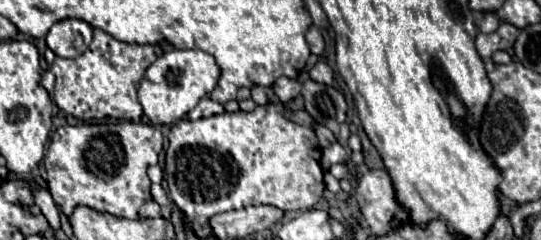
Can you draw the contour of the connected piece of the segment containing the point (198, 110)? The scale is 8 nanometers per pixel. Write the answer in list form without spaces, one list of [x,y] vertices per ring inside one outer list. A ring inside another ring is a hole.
[[[203,97],[203,99],[197,103],[197,107],[189,113],[189,119],[201,119],[201,117],[211,117],[211,115],[219,115],[219,113],[225,113],[223,105],[211,101],[209,97]]]

